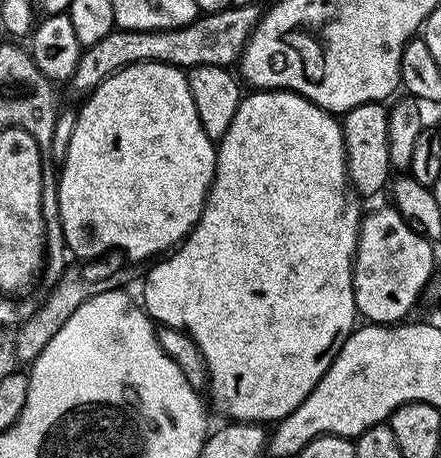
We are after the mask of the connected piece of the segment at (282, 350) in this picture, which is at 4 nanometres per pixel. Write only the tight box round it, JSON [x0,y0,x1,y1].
[142,90,362,422]

